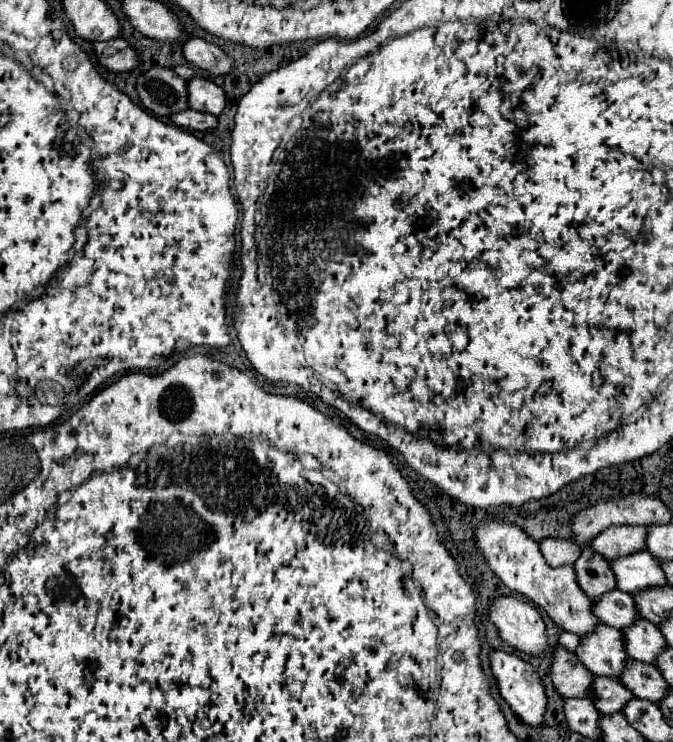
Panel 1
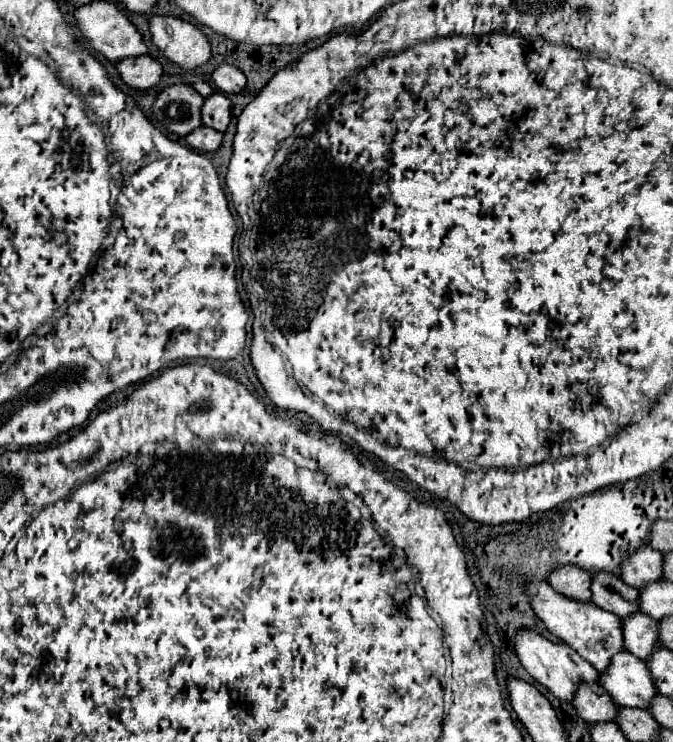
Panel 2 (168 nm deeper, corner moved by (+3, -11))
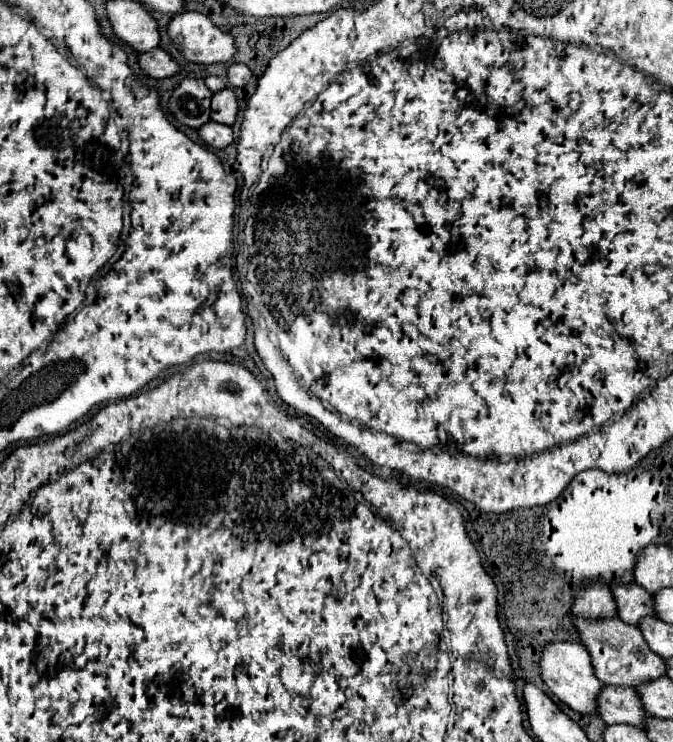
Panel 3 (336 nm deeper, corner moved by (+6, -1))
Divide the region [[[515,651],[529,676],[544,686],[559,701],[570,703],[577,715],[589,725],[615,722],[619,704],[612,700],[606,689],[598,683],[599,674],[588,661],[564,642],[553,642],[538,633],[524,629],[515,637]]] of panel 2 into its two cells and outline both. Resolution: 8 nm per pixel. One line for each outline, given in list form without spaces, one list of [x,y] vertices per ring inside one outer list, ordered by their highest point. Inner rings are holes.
[[[524,629],[518,631],[515,637],[515,651],[529,676],[533,677],[537,683],[548,689],[548,691],[554,695],[556,699],[559,699],[559,701],[565,701],[566,703],[571,704],[571,701],[574,700],[576,696],[576,690],[582,682],[588,684],[598,682],[598,671],[596,671],[588,661],[585,661],[577,651],[574,651],[572,647],[569,647],[564,642],[550,641],[548,638],[539,635],[532,630]]]
[[[582,682],[571,705],[576,709],[577,715],[589,725],[615,722],[619,716],[619,704],[612,700],[610,694],[598,682]]]

